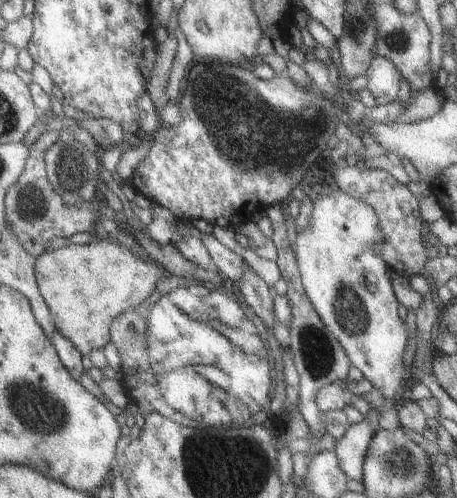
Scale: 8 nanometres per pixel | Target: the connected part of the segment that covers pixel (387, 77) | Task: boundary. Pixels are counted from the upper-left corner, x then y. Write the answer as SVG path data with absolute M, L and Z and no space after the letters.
M375 55L363 75L366 80L365 89L373 96L377 105L396 100L402 76L399 69L392 65L392 62Z

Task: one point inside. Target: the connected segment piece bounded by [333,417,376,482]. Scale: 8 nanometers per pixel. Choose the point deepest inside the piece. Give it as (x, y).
(349, 450)

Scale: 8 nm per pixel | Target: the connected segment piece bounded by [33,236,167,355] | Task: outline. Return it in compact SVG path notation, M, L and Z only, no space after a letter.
M111 238L98 240L82 245L63 246L56 250L50 249L39 254L33 265L34 279L54 322L56 332L65 337L79 351L80 355L88 354L90 350L101 349L109 342L109 325L119 313L138 305L147 298L155 283L166 275L166 270L151 259L140 259L127 248L122 247Z

